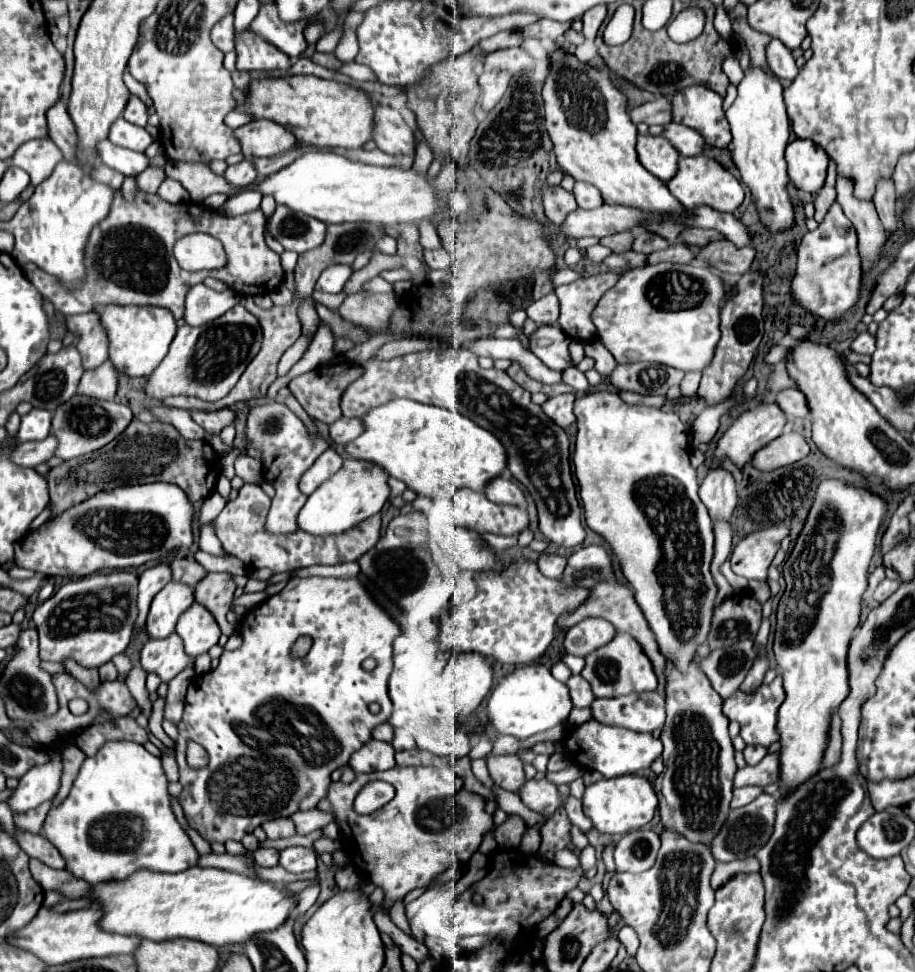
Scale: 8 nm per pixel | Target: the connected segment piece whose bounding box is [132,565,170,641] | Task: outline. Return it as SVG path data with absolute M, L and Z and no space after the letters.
M156 565L146 569L140 575L140 583L138 583L138 619L134 623L134 641L140 637L140 633L144 631L146 625L146 615L150 609L150 603L154 599L154 595L164 589L164 585L170 581L170 567L168 565Z

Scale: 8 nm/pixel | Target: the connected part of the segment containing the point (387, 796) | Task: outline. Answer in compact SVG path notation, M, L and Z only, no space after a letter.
M374 781L374 783L368 783L358 793L358 797L354 799L354 811L368 815L368 813L374 813L376 809L384 807L392 799L394 799L394 787L386 781Z

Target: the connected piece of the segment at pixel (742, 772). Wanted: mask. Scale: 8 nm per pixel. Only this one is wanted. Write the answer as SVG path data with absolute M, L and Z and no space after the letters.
M766 755L758 765L746 765L744 769L738 769L734 777L734 787L744 787L744 785L770 785L778 783L778 755Z

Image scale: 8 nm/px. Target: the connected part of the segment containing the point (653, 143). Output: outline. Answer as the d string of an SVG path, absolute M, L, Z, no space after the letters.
M638 135L636 151L640 163L660 181L668 181L676 173L678 151L674 151L668 139L654 135Z

